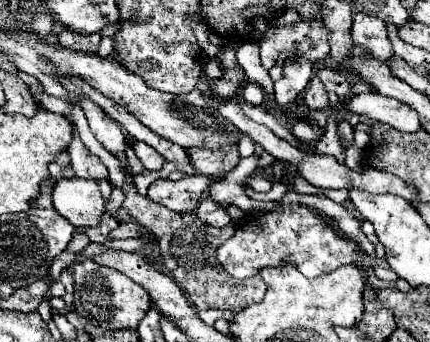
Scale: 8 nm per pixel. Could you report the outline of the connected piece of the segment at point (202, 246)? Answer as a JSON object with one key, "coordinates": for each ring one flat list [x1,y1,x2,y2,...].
{"coordinates":[[28,86,32,98,46,110,50,112,66,112,66,116,70,116,76,124,76,130,84,142,84,146,96,154,108,168,110,172,110,182,118,188,124,190,126,200,124,200,124,208,140,220,140,224,144,224,144,228,156,236,158,248,160,248,160,256,162,256,162,264,166,268,166,272,174,278,174,282,186,292,186,296,190,298,190,302,198,308,198,310,208,310,208,308,218,308,218,310,232,310,232,312,240,312,246,306,258,304,262,302,264,294,266,294,266,284,262,282,262,276,252,276,252,278,244,278,244,280,236,280,230,278,230,274,226,274,226,270,222,270,222,264,216,260,216,250,222,242,226,242,232,234,234,234,234,226,226,226,226,228,212,228,206,226,206,222,202,222,194,212,186,212,186,214,178,214,168,210,162,204,156,204,154,200,150,200,148,196,140,196,134,186,130,184,130,180,126,178,120,162,102,146,96,142,94,134,88,128,86,116,82,114,82,108,78,104,68,104,66,100,58,100,46,92,40,92,34,86]]}

